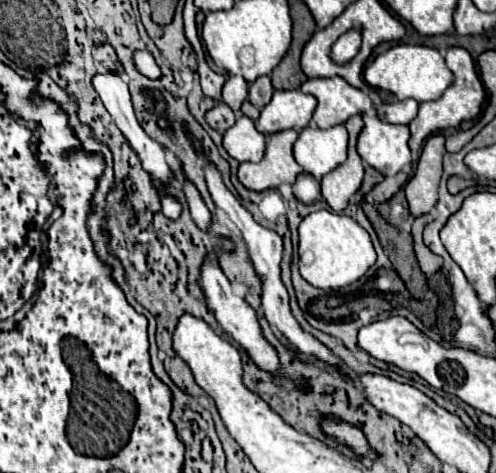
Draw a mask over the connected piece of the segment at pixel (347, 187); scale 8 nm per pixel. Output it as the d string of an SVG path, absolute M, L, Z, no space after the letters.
M351 116L345 126L349 132L349 158L321 180L323 198L335 212L347 208L351 196L361 188L363 182L363 164L361 156L357 154L357 136L363 128L363 120L361 116Z

